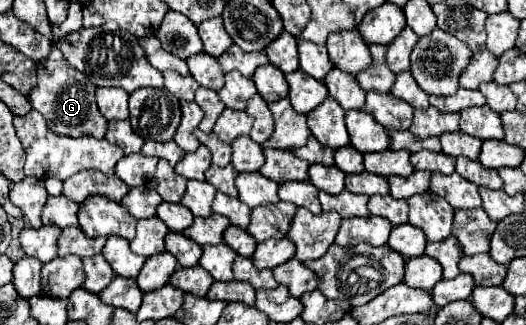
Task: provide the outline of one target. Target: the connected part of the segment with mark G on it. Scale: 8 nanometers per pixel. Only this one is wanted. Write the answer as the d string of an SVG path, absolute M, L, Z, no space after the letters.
M54 45L48 57L36 63L36 69L38 69L38 85L30 91L28 99L32 107L42 113L48 127L68 137L84 137L84 135L92 135L96 139L104 137L108 121L98 111L96 97L94 97L96 85L92 85L86 75L80 75L80 71L70 67L62 51Z

